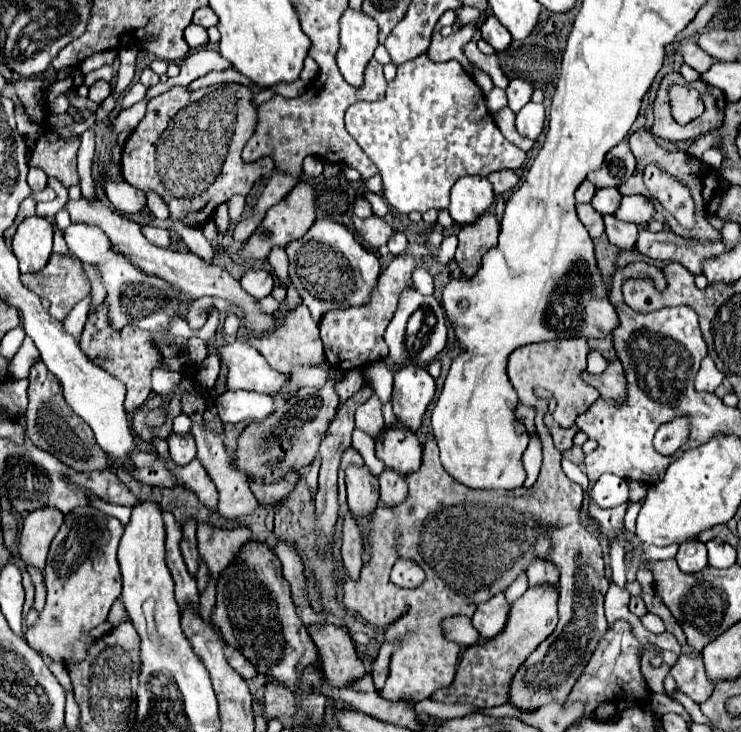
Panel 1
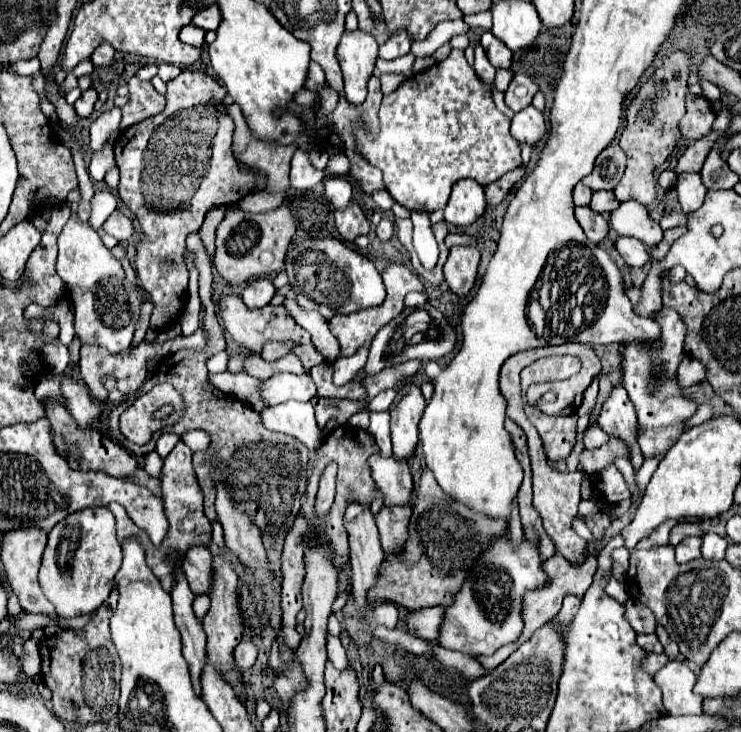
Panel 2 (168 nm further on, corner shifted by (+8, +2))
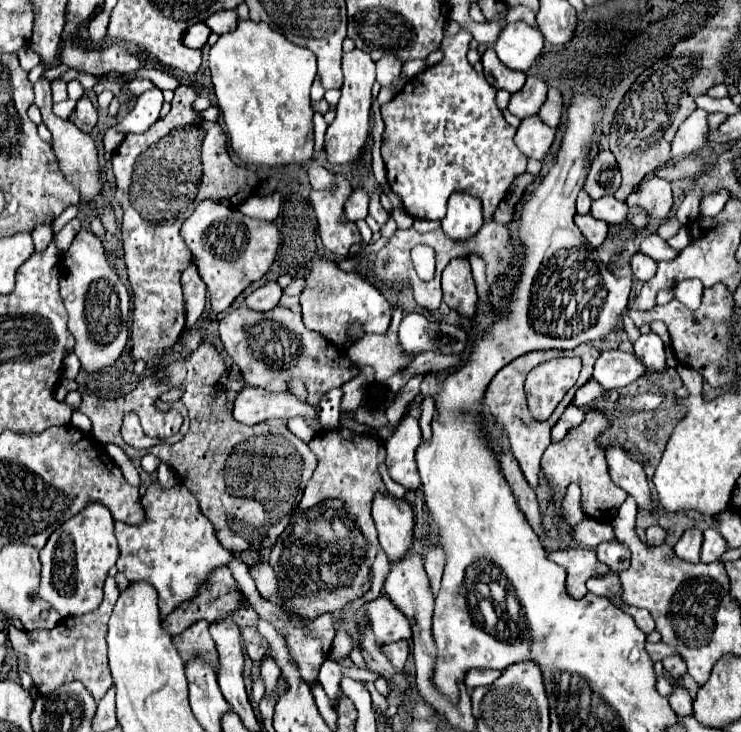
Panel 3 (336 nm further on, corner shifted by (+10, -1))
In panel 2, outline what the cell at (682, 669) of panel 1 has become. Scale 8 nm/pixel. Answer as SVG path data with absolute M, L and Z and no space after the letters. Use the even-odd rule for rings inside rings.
M669 661L655 673L655 683L663 691L663 705L669 715L699 715L703 713L703 697L693 693L695 675L683 661Z

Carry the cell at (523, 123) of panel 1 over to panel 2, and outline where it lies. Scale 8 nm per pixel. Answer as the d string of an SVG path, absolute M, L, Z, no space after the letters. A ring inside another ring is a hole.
M529 105L527 109L515 113L513 123L511 123L511 135L519 141L519 143L527 143L527 145L535 145L543 135L545 135L547 127L545 127L545 117L541 111L537 111L533 105Z

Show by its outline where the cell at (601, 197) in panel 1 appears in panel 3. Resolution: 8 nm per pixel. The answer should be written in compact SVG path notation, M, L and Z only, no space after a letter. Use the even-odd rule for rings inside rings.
M605 196L605 198L599 198L593 202L591 214L595 218L605 220L607 224L621 224L627 216L627 204L615 200L613 196Z

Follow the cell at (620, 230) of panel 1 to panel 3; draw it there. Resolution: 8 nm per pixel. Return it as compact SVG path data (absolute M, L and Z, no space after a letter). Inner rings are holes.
M637 252L631 256L631 268L633 268L633 274L637 280L651 280L655 276L655 270L657 270L657 262L649 256L645 256L643 252Z

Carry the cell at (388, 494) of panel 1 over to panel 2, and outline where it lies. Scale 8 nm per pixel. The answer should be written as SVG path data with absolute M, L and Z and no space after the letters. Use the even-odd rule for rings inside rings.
M381 507L379 515L375 517L379 535L381 535L381 547L383 553L399 553L403 549L403 543L407 541L407 527L409 527L411 507Z

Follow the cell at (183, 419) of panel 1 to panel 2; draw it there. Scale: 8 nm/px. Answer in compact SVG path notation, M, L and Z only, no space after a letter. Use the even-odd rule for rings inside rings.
M165 433L165 435L159 437L155 451L161 455L161 459L165 459L171 453L171 449L175 447L177 441L179 441L179 437L175 437L175 433Z

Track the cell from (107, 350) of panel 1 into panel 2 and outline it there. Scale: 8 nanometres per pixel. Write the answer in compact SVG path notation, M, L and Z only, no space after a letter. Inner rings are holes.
M201 323L199 329L191 336L185 337L180 335L174 339L165 341L162 345L157 343L145 343L141 341L139 347L135 349L127 349L123 353L107 353L95 345L83 345L81 347L81 361L79 361L79 369L81 369L81 379L87 383L87 387L91 389L91 397L93 399L99 399L99 401L107 401L107 395L109 391L105 389L105 385L101 383L101 377L105 375L111 375L117 379L117 389L123 393L123 395L133 395L141 385L143 381L147 379L147 369L145 369L145 363L149 357L155 357L163 359L167 355L172 355L176 351L185 348L192 348L199 350L205 348L207 345L207 333L203 331L203 323Z

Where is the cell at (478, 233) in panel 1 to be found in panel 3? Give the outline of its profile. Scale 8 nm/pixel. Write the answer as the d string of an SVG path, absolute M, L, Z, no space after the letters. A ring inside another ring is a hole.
M453 258L443 270L443 300L449 308L457 310L463 316L475 314L477 290L471 276L469 260Z

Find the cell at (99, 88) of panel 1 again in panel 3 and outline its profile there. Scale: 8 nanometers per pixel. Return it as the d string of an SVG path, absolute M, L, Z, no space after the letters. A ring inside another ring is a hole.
M83 96L81 100L77 100L77 106L75 106L73 114L69 116L69 120L77 128L81 128L83 132L91 132L91 128L97 122L97 110L95 110L95 106L91 104L91 100L87 96Z

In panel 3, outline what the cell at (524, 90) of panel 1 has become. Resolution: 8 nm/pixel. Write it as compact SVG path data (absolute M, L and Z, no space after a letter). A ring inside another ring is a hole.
M529 76L525 86L521 88L521 92L511 94L509 100L509 112L515 114L517 118L527 118L527 116L535 116L543 104L547 96L547 84L539 78Z

